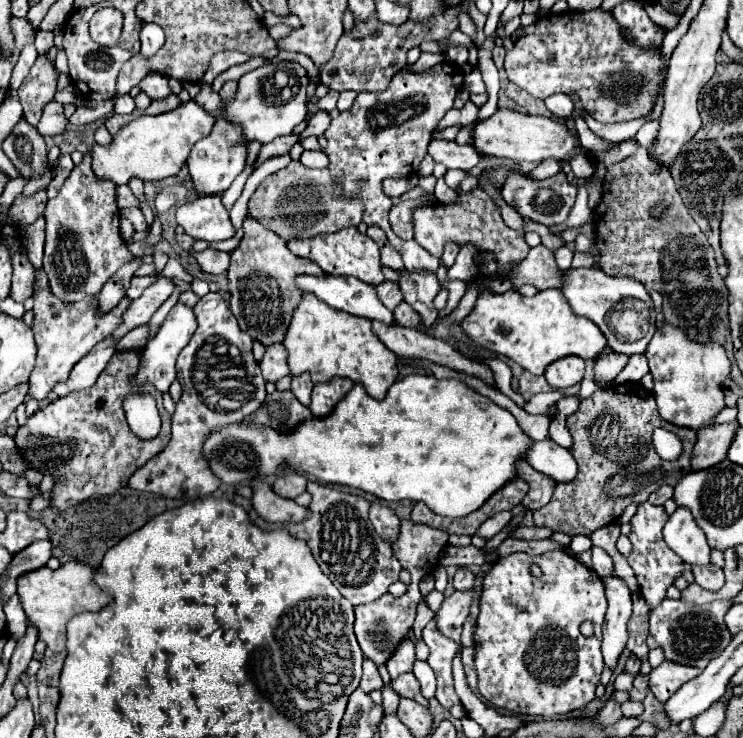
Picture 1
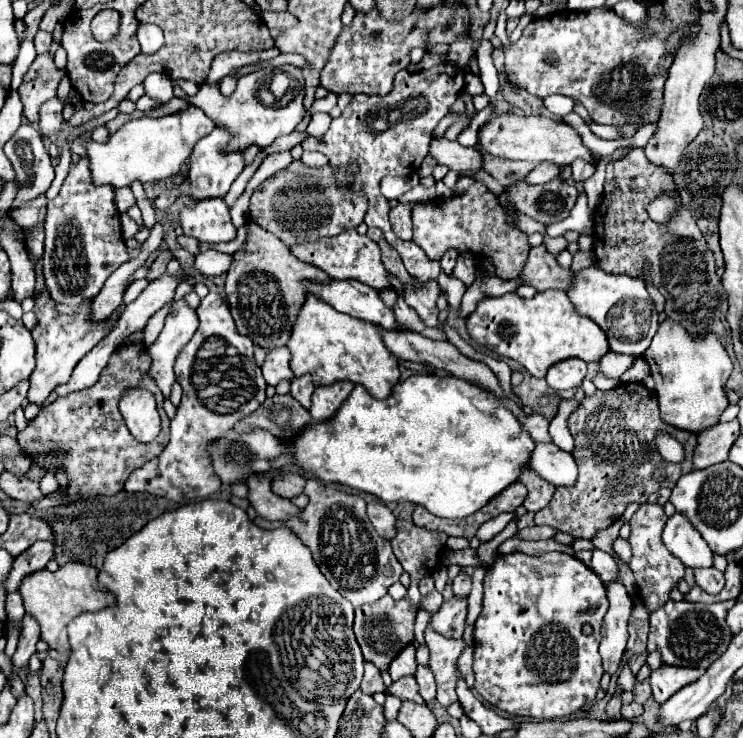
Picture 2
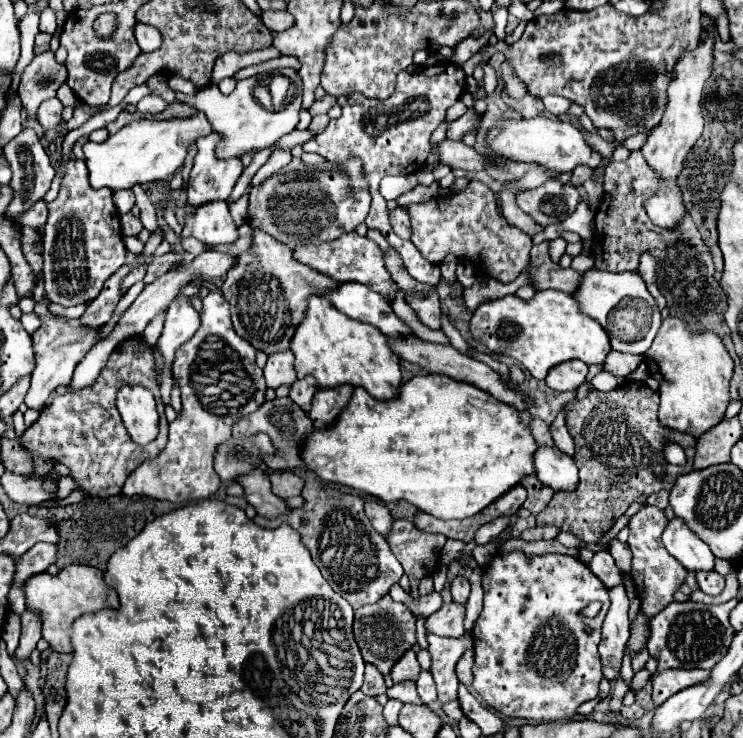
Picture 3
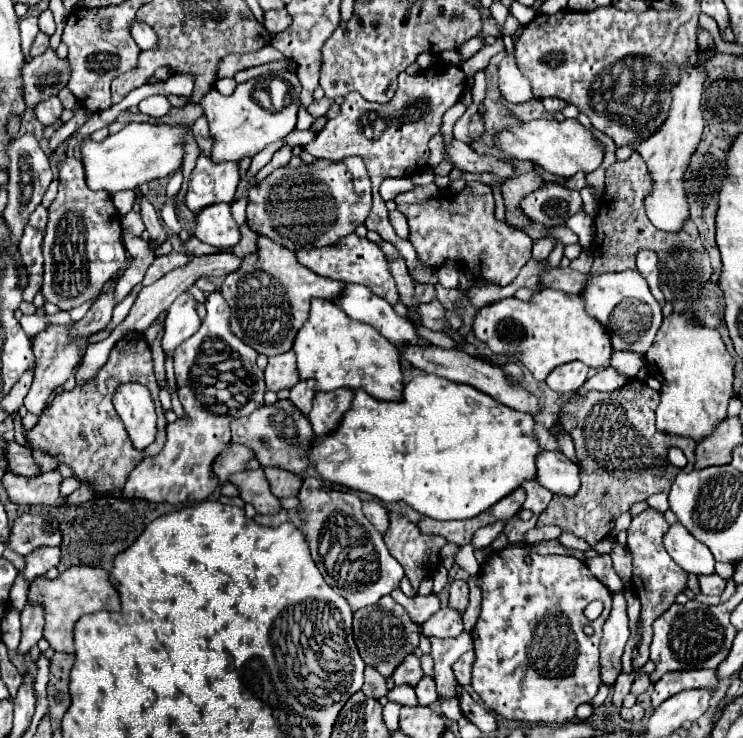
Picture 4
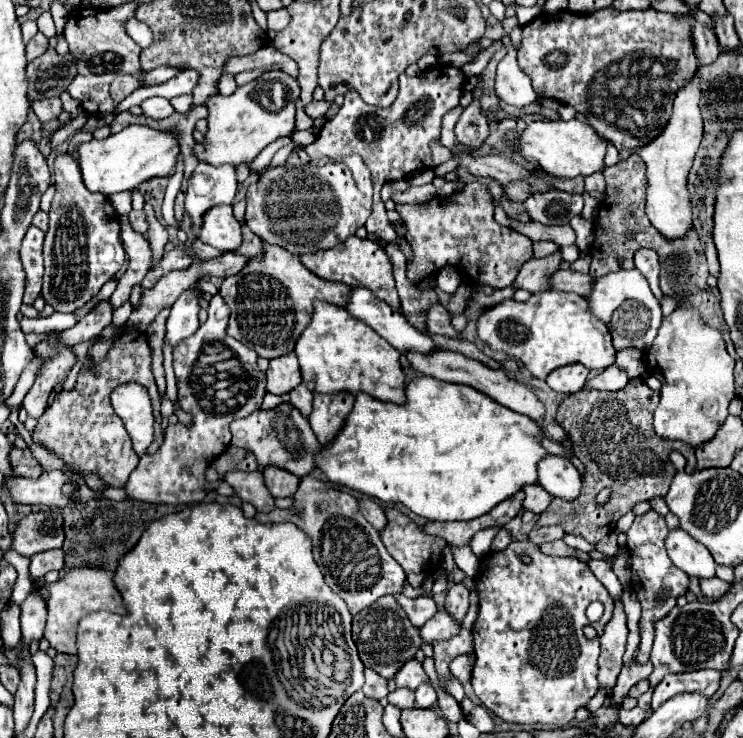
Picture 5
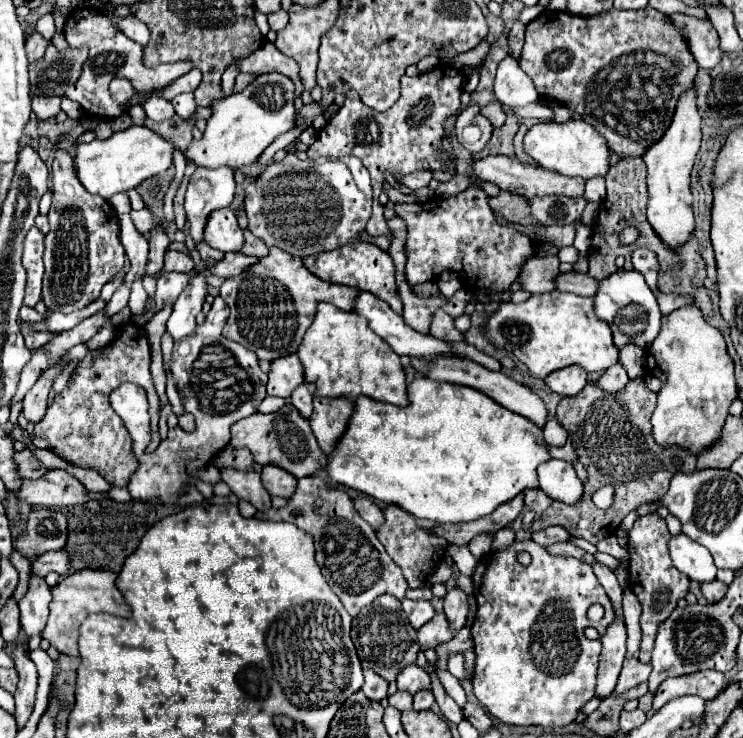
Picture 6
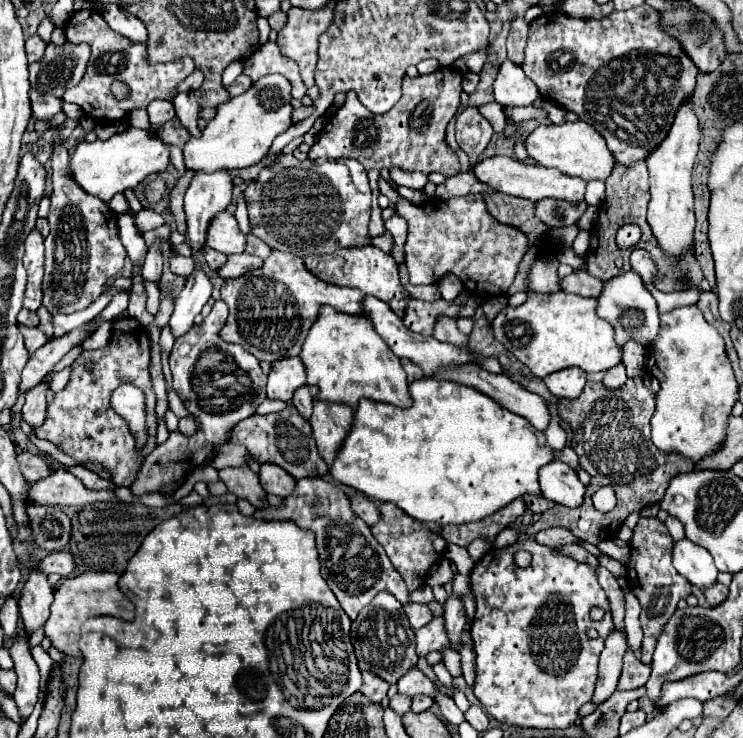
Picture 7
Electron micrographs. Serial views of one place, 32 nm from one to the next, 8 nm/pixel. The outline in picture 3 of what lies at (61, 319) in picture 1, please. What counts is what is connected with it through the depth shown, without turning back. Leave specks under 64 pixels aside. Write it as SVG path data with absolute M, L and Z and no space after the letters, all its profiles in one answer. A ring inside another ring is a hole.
M44 296L36 302L34 312L42 320L42 326L32 334L34 352L36 352L36 368L32 372L32 384L26 394L26 406L42 410L50 392L58 386L66 386L72 378L76 364L86 356L86 352L100 340L102 328L88 328L82 324L80 318L60 318L48 310L50 300Z

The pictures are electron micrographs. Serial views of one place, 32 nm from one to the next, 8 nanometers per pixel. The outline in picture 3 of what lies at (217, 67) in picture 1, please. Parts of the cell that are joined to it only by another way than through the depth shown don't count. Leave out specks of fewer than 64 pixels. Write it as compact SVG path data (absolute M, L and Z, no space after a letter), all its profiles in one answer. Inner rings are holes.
M274 46L242 54L234 51L227 52L217 58L212 71L211 83L217 84L223 78L233 77L244 66L266 62L266 60L278 58L278 56L280 56L280 52Z

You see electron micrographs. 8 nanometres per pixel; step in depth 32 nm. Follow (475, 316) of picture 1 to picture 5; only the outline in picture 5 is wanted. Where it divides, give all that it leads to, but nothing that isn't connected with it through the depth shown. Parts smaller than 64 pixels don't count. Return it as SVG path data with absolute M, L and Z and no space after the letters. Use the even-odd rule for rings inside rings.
M544 290L544 292L532 294L530 300L526 302L516 302L510 298L492 308L486 308L476 322L476 330L480 340L484 340L494 352L504 352L520 360L538 380L544 380L554 368L574 364L574 362L582 362L590 370L604 370L612 366L614 354L616 354L608 326L590 314L586 298L576 294L564 294L558 290Z

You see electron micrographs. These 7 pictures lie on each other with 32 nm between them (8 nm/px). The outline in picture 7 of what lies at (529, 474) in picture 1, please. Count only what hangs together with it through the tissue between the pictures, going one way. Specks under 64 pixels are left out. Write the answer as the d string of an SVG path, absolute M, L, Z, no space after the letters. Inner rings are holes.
M528 496L528 498L524 498L524 502L526 502L526 508L530 510L530 512L534 512L534 514L542 514L542 512L546 512L550 506L554 506L550 500L546 500L544 496Z

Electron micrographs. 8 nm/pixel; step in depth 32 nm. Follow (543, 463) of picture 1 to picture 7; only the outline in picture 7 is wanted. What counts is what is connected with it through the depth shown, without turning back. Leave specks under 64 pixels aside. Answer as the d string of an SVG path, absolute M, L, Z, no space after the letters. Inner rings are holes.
M552 460L540 468L540 490L548 500L568 508L580 506L584 498L584 484L578 480L576 470L560 460Z

